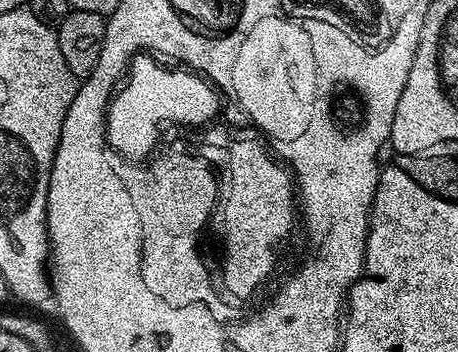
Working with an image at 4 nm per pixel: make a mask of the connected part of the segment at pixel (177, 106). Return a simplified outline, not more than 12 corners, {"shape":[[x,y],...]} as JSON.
{"shape":[[130,59],[106,112],[106,138],[146,160],[158,129],[202,128],[219,91],[201,73]]}

